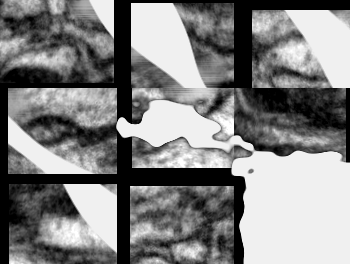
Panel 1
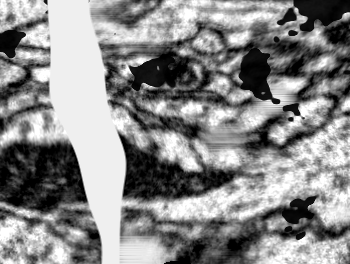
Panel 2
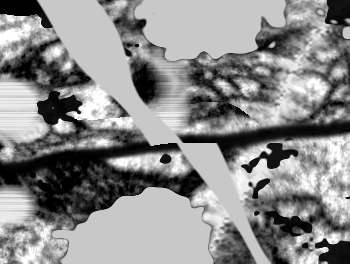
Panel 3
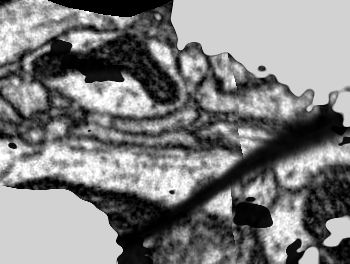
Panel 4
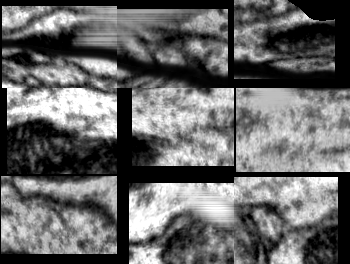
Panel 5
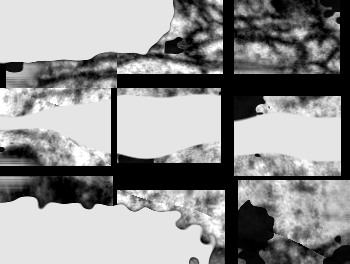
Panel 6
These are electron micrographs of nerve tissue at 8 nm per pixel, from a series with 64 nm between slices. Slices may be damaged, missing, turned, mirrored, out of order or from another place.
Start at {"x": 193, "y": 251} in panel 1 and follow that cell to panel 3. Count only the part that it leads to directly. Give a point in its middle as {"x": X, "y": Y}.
{"x": 250, "y": 88}

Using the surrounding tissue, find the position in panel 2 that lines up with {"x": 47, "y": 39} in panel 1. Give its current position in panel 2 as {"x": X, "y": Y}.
{"x": 36, "y": 107}

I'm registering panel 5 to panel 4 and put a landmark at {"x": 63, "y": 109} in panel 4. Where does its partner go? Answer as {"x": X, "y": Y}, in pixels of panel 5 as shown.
{"x": 54, "y": 65}

